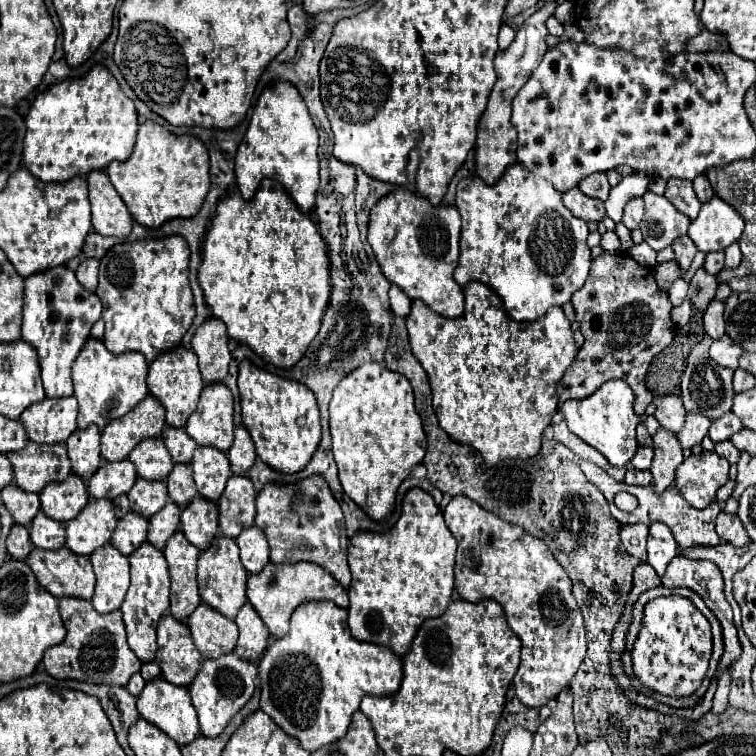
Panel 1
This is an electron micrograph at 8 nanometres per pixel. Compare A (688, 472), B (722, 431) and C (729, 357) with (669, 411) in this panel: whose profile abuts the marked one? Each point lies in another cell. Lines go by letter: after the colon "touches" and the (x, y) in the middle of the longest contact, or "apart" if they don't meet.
A: apart
B: apart
C: apart

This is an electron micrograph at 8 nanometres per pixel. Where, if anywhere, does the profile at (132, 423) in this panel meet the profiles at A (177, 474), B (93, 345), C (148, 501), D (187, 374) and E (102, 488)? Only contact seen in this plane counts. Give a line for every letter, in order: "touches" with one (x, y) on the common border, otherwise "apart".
A: apart
B: touches (126, 413)
C: apart
D: touches (162, 406)
E: touches (115, 461)

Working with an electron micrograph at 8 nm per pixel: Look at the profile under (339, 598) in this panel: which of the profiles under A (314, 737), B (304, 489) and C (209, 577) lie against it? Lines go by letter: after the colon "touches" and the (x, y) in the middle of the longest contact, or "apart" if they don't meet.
A: touches (302, 603)
B: touches (314, 563)
C: touches (245, 588)

